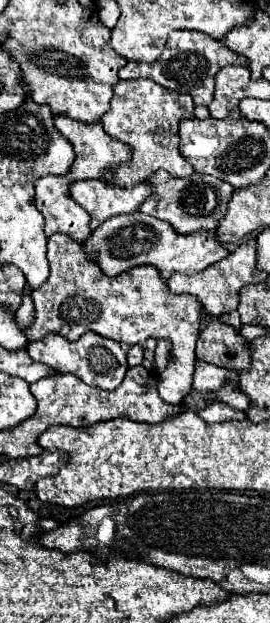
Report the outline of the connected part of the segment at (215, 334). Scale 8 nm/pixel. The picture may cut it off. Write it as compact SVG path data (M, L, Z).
M217 319L209 321L199 331L195 355L201 361L235 371L247 369L251 361L247 341L241 335L237 335L235 327L229 327Z

